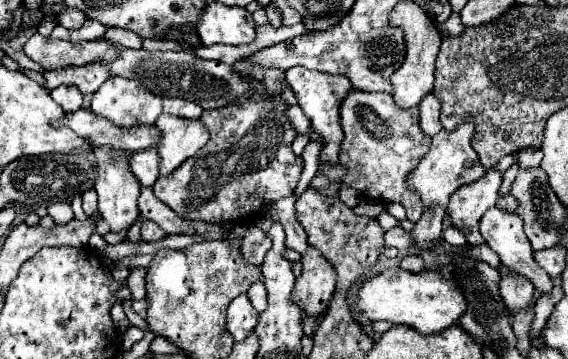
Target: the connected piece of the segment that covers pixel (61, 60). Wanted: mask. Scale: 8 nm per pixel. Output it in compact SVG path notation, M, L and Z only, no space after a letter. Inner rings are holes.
M34 33L24 45L24 53L42 65L44 69L64 69L64 67L82 67L102 59L108 43L68 43L68 41L52 41L44 39L40 33Z

